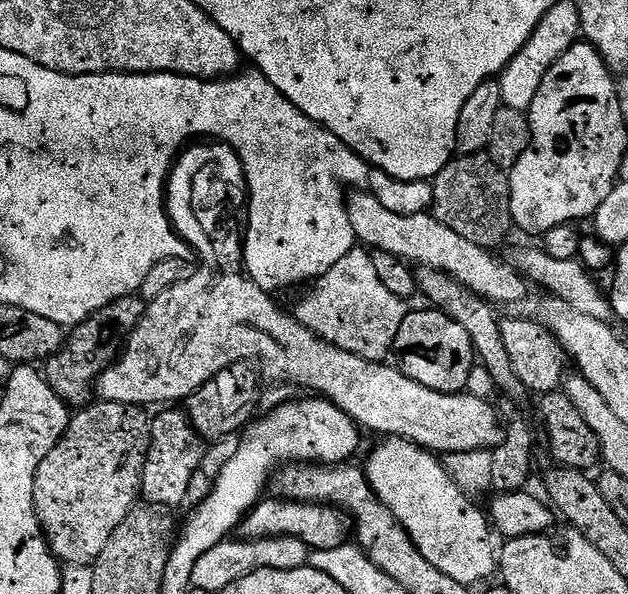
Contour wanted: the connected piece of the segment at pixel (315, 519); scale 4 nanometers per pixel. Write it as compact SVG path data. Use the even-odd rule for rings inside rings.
M280 497L262 498L250 509L239 531L246 539L272 539L274 535L286 535L303 541L313 551L326 551L346 546L351 535L351 519L341 508L324 503L295 503Z

